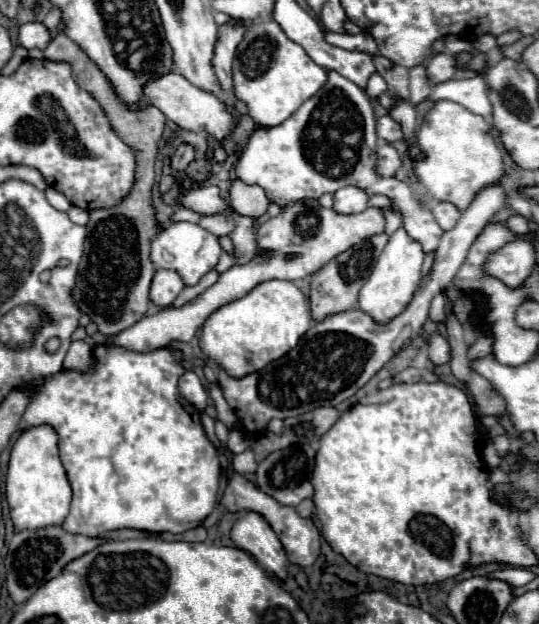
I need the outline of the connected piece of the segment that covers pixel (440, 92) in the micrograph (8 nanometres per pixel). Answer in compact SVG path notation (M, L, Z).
M477 75L473 79L463 79L463 81L443 81L433 85L431 95L427 97L429 101L439 101L439 99L449 99L455 103L461 103L473 113L479 113L483 117L491 117L493 107L487 97L487 83L485 75Z

